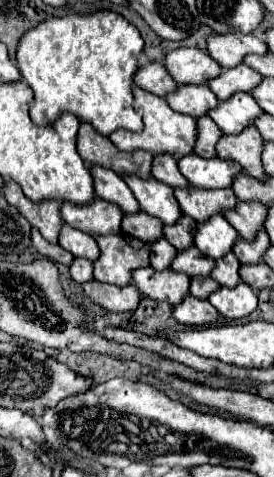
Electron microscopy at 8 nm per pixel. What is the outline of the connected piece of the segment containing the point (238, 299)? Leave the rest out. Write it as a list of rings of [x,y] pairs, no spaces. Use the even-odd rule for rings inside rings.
[[[239,282],[239,286],[235,286],[235,288],[221,286],[207,300],[217,308],[217,312],[221,316],[225,316],[229,320],[249,316],[257,308],[257,294],[245,282]]]

